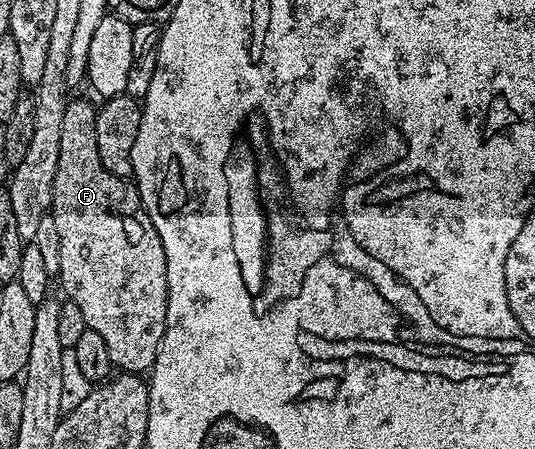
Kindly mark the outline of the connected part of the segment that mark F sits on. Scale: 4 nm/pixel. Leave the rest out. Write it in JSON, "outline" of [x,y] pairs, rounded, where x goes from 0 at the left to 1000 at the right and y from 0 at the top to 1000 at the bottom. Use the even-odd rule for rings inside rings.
{"outline":[[[131,220],[118,245],[118,292],[110,305],[110,370],[103,379],[103,414],[99,416],[99,461],[95,479],[103,494],[103,512],[110,519],[110,626],[114,641],[123,650],[127,675],[148,682],[155,699],[155,717],[161,731],[178,735],[178,744],[193,751],[193,764],[200,768],[207,786],[207,806],[213,822],[234,833],[271,833],[284,822],[293,782],[301,768],[301,755],[308,742],[308,710],[312,708],[312,575],[305,566],[305,539],[282,494],[282,486],[271,472],[264,454],[264,437],[256,430],[254,408],[243,405],[232,392],[217,392],[185,361],[185,325],[178,316],[178,263],[181,241],[166,223]]]}

